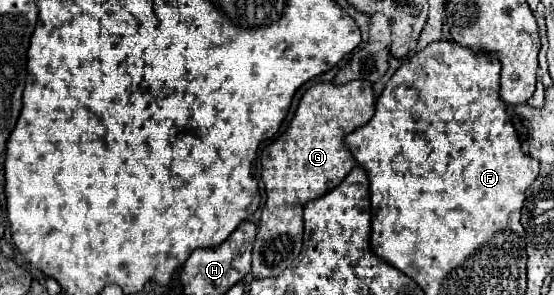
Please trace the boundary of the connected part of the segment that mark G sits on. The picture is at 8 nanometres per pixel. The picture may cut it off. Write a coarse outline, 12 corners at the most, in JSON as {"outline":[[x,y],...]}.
{"outline":[[317,83],[261,153],[267,203],[253,277],[303,243],[303,205],[357,165],[345,137],[375,113],[373,85]]}

